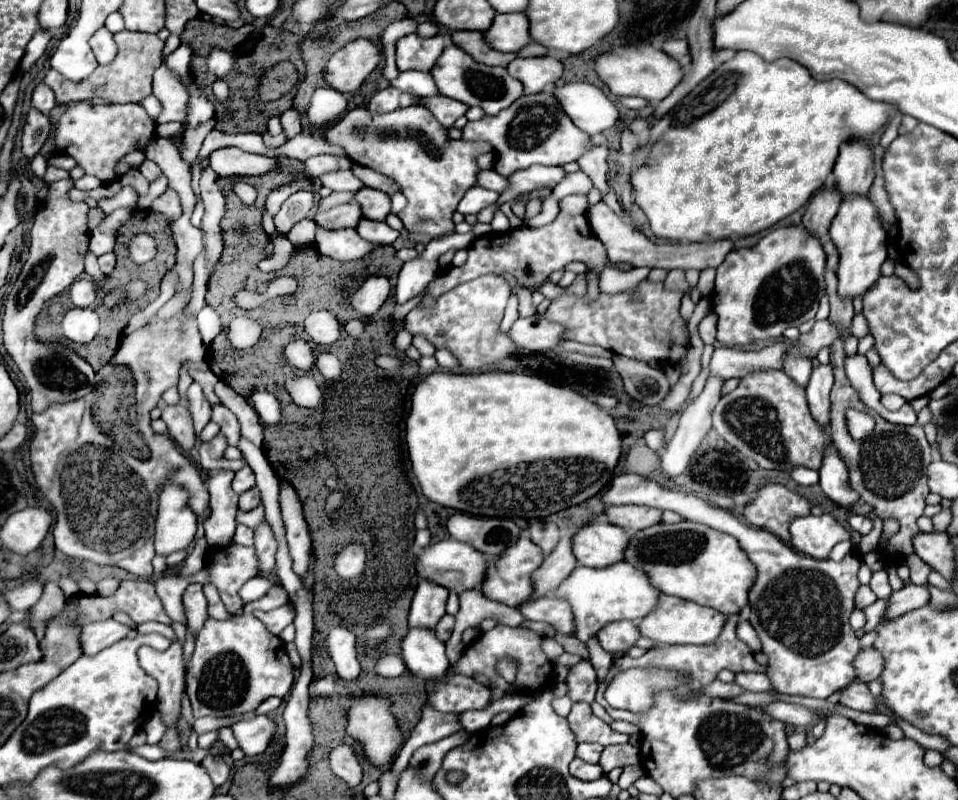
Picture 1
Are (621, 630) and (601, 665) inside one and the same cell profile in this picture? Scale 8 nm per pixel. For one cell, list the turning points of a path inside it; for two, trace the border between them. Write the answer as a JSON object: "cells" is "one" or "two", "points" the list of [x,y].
{"cells":"two","points":[[597,635],[600,641],[600,645],[602,645],[602,647],[608,653],[614,654],[615,657]]}

